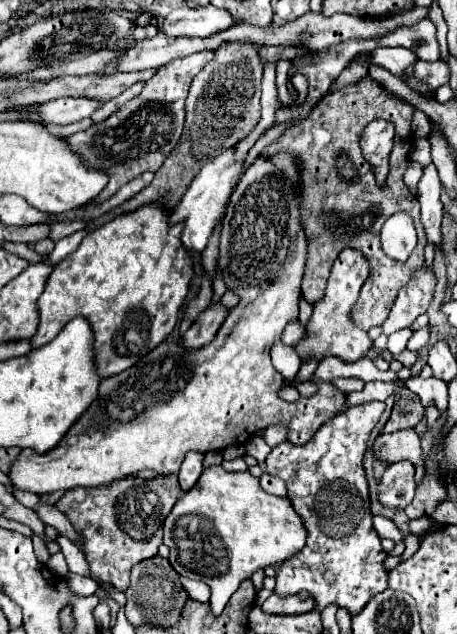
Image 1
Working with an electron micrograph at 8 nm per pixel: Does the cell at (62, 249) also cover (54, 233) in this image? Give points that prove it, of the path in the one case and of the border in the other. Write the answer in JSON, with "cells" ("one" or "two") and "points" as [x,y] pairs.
{"cells":"two","points":[[54,243],[86,228]]}

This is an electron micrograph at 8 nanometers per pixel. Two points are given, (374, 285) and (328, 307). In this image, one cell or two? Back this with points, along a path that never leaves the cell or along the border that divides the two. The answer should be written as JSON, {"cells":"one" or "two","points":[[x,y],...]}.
{"cells":"two","points":[[357,250],[362,252],[363,256],[369,261],[370,272],[369,277],[362,285],[357,303],[351,308],[350,317],[355,326],[368,331]]}

